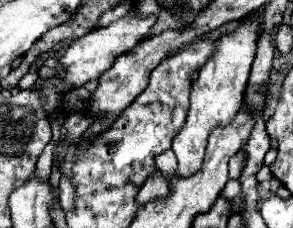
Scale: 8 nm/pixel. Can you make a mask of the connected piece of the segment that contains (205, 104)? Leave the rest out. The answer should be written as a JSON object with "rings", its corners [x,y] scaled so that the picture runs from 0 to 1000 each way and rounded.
{"rings":[[[833,79],[826,114],[812,132],[799,132],[792,149],[771,149],[771,158],[758,158],[744,175],[730,246],[683,298],[676,351],[655,368],[648,474],[642,474],[635,544],[621,553],[621,570],[587,614],[587,658],[594,658],[594,675],[608,693],[608,728],[601,728],[587,772],[573,772],[553,746],[539,746],[498,789],[498,807],[478,816],[471,860],[464,860],[471,868],[464,877],[471,912],[485,912],[491,895],[505,895],[519,877],[546,877],[546,868],[573,860],[580,798],[594,781],[642,781],[662,754],[676,754],[689,711],[696,711],[696,675],[703,675],[703,632],[710,632],[717,579],[730,561],[785,544],[799,526],[799,509],[812,500],[812,482],[826,474],[826,421],[840,404],[853,289],[860,289],[860,263],[867,263],[867,211],[874,211],[874,175],[881,175],[874,123],[881,123],[881,88],[874,79]]]}

